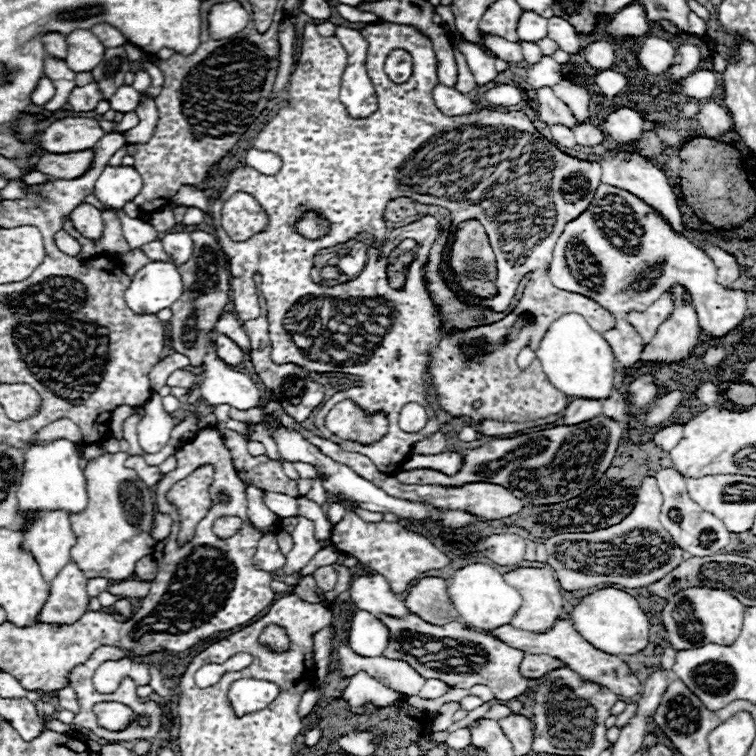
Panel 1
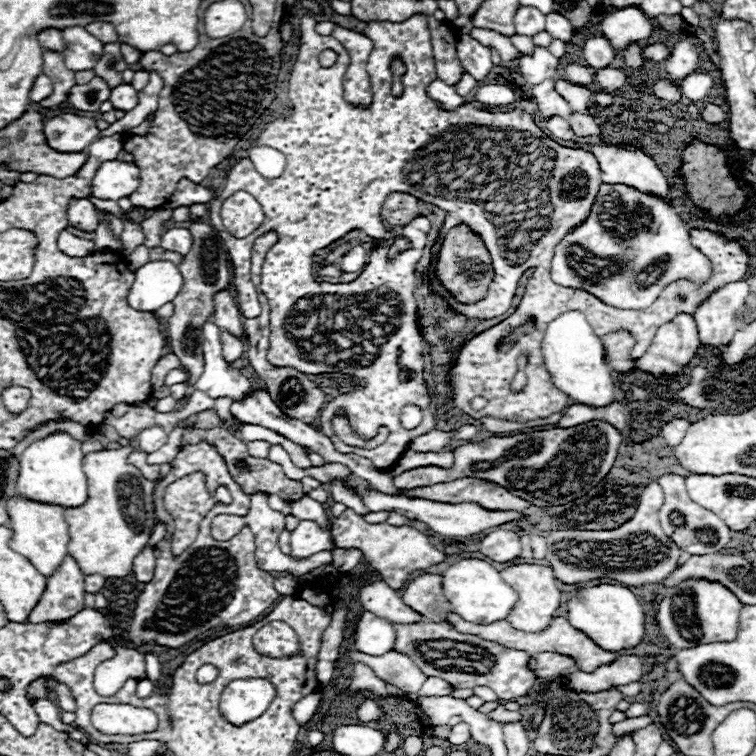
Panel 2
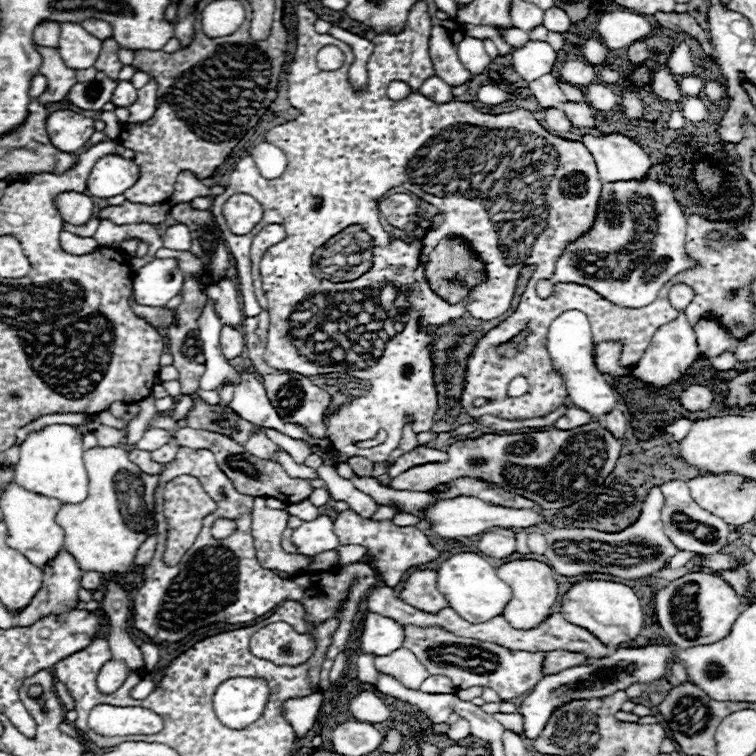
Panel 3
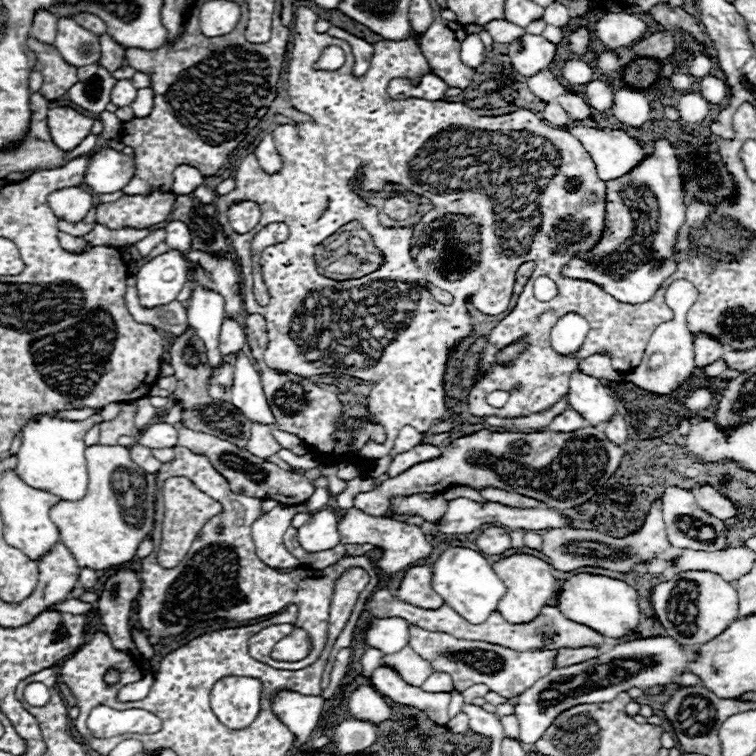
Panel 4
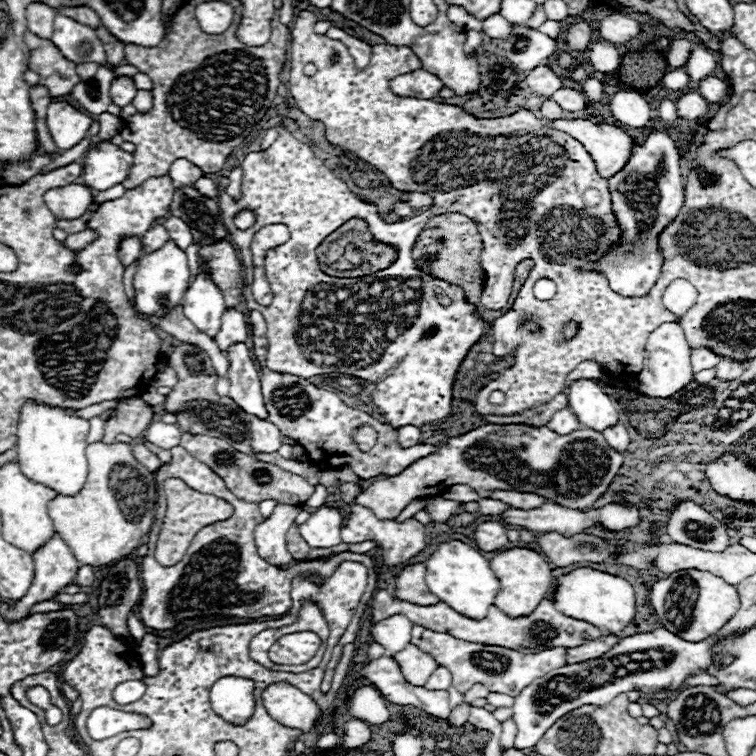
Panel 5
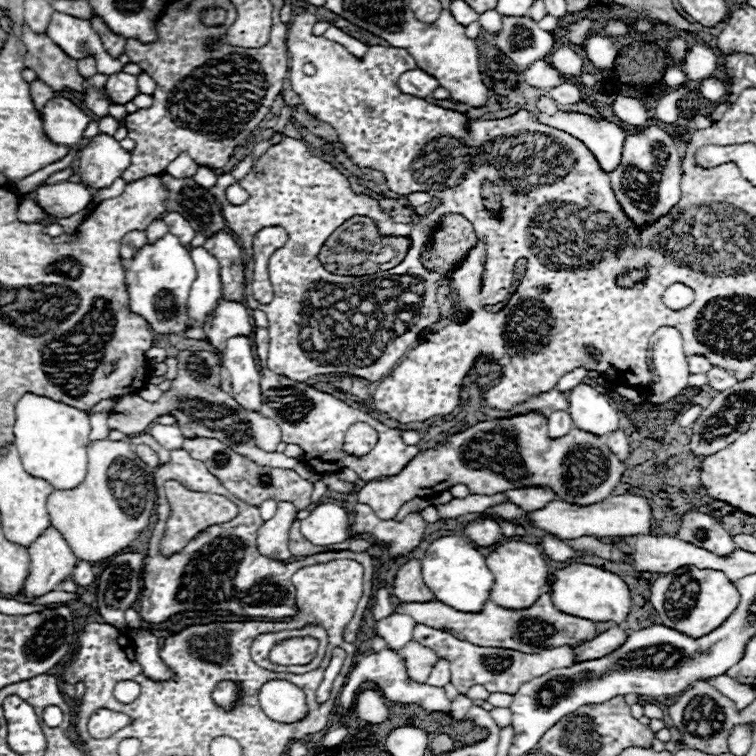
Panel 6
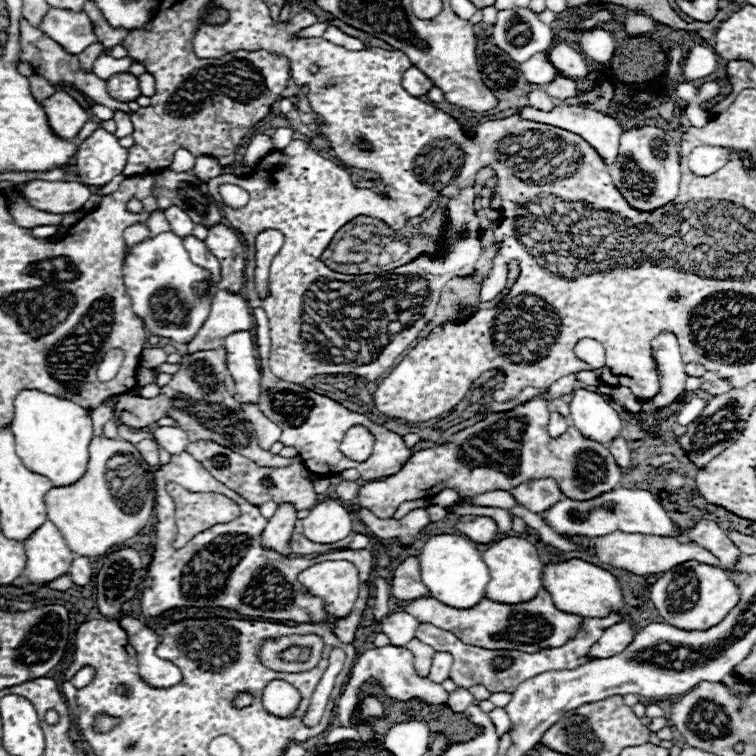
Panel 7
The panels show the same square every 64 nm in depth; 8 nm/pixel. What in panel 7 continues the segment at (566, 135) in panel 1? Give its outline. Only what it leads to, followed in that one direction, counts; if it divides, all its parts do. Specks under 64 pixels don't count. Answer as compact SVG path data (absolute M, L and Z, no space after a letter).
M534 90L534 92L530 92L530 106L550 112L554 108L554 100L544 90Z

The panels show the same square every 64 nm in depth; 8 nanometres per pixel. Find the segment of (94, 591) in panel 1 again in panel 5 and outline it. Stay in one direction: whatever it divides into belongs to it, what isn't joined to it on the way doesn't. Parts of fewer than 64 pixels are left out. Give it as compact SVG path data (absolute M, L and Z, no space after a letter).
M80 566L76 574L76 584L78 586L92 586L94 582L94 568L92 566Z

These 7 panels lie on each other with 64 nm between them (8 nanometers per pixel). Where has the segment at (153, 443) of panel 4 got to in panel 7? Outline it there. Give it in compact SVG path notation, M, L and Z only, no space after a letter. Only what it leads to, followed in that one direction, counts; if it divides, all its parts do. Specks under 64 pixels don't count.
M158 426L154 428L154 436L162 448L166 448L170 454L184 452L186 444L190 442L186 432L178 426Z

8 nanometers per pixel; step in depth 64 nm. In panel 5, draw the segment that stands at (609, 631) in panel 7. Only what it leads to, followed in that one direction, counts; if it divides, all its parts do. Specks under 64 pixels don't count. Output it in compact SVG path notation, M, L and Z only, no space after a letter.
M608 634L608 636L602 636L600 640L594 640L594 642L576 646L576 648L568 648L566 664L578 664L578 662L584 662L584 660L598 658L598 656L602 656L604 652L608 652L608 648L612 648L612 646L618 644L618 642L620 642L618 636Z

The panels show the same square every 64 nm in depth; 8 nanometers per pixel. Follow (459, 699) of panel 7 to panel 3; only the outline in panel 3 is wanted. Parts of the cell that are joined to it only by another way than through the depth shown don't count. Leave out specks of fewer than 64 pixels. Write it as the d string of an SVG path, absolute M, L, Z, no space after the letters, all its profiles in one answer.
M460 718L454 724L450 724L450 730L448 730L448 738L450 740L458 742L458 740L464 740L466 736L470 736L470 726L468 726L468 722L464 718Z

